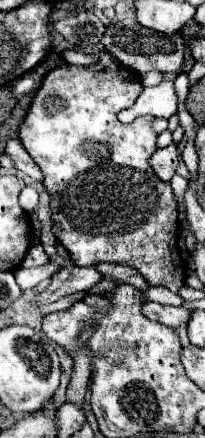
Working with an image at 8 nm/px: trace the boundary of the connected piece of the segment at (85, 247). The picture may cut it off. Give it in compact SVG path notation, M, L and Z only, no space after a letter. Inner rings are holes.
M106 50L100 52L98 58L98 64L88 68L60 66L48 72L18 136L44 174L44 186L52 198L54 234L78 266L98 262L128 264L134 266L150 286L164 286L170 292L178 292L186 278L184 258L178 252L178 202L170 182L162 182L150 166L150 156L158 150L158 134L152 130L154 118L142 116L130 124L118 120L118 112L130 108L134 94L142 92L140 76L116 64ZM82 204L90 208L90 212L82 212Z

